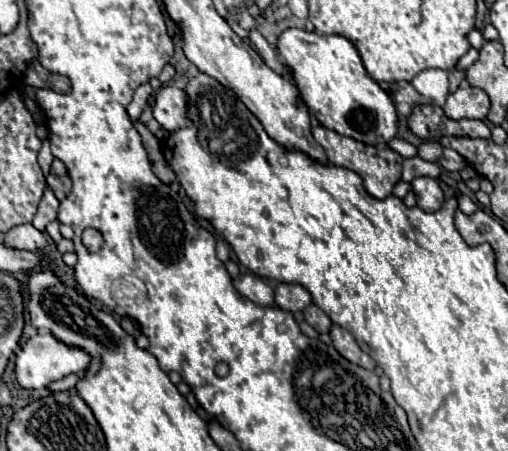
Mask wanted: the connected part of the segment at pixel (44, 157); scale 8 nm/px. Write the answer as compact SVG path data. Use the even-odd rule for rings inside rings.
M47 134L47 138L43 140L43 148L39 150L37 158L44 176L47 176L47 172L49 172L51 168L51 162L53 162L53 154L51 154L51 150L49 150L49 144L51 144L51 136Z

